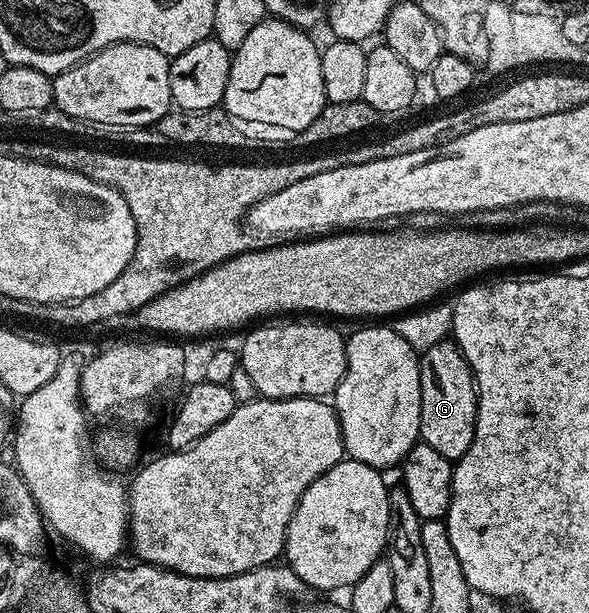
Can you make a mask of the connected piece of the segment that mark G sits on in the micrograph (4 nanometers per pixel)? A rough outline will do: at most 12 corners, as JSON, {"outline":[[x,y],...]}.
{"outline":[[454,340],[422,350],[422,444],[452,463],[479,394]]}

